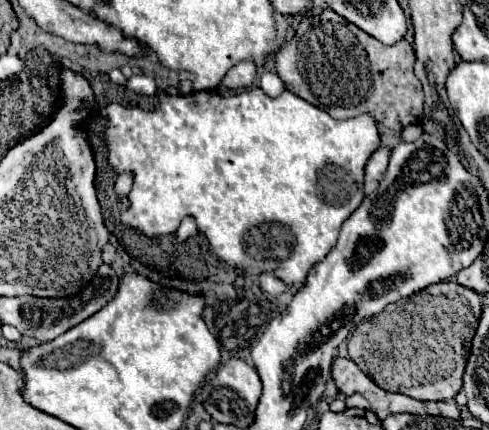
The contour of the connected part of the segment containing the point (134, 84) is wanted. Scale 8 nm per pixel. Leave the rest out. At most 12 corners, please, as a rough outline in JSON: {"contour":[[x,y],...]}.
{"contour":[[132,74],[126,86],[152,96],[158,90],[154,78]]}

